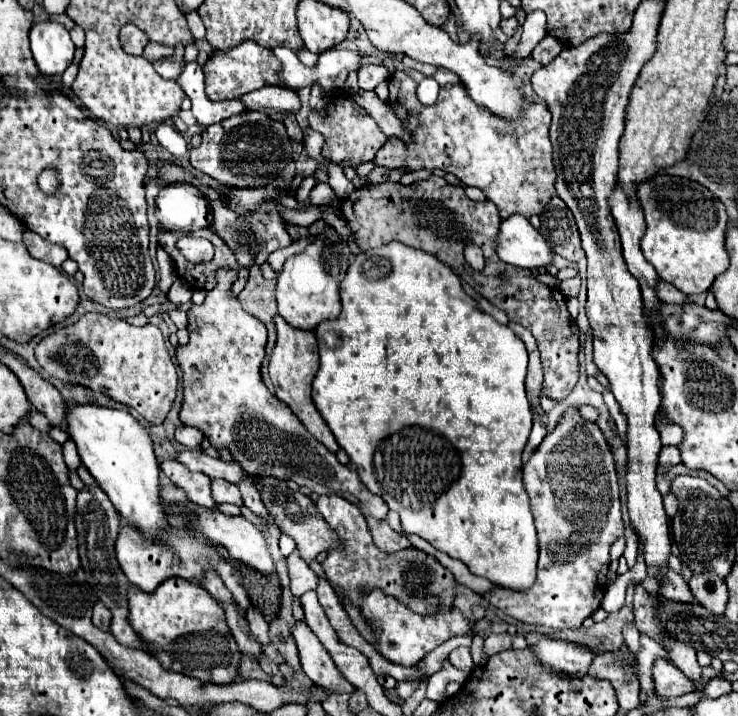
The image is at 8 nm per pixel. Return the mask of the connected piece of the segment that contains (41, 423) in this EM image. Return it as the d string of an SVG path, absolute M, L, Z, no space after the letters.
M31 410L31 412L27 414L27 420L29 420L29 424L31 424L33 428L37 428L39 432L47 432L47 430L51 428L49 420L45 420L45 416L41 416L41 412L37 412L37 410Z

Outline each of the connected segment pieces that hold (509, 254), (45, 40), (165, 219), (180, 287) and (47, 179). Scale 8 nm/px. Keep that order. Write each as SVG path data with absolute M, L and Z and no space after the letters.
M515 214L501 222L501 236L497 236L497 254L503 262L537 270L553 264L555 252L545 238L535 230L527 218Z
M39 22L31 28L31 52L41 74L63 74L73 62L75 44L69 38L69 30L59 22Z
M169 184L163 186L159 196L155 198L155 216L159 228L177 230L177 232L193 232L199 228L209 228L209 202L197 188L189 188L189 184Z
M177 278L173 282L173 286L169 288L167 292L167 298L175 304L183 304L183 302L189 302L191 300L191 286L187 286L181 278Z
M45 168L41 174L39 174L39 188L45 192L45 194L57 194L57 180L59 180L59 172L55 168Z

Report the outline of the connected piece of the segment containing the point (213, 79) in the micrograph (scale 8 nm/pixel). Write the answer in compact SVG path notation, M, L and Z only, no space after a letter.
M247 40L245 44L239 44L233 52L215 52L207 60L207 64L203 66L205 92L215 102L239 98L247 92L253 92L267 84L273 84L273 72L277 72L277 58L273 56L273 52Z

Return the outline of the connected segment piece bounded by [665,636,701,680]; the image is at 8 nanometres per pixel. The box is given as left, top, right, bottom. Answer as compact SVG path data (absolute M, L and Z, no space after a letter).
M665 636L665 650L671 654L673 664L681 668L681 672L685 672L685 676L689 676L691 680L697 680L697 676L701 676L701 666L695 658L693 648L689 648L687 644L677 644L675 640L669 640L669 636Z

